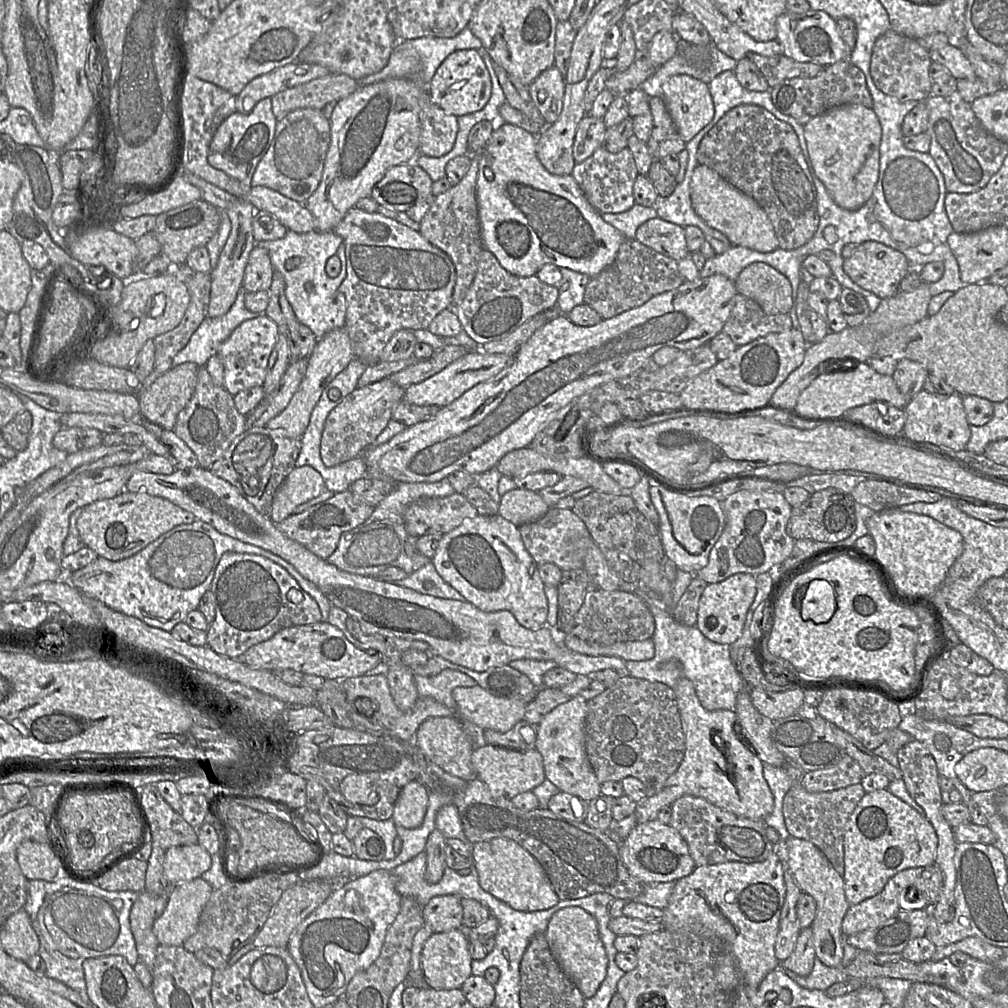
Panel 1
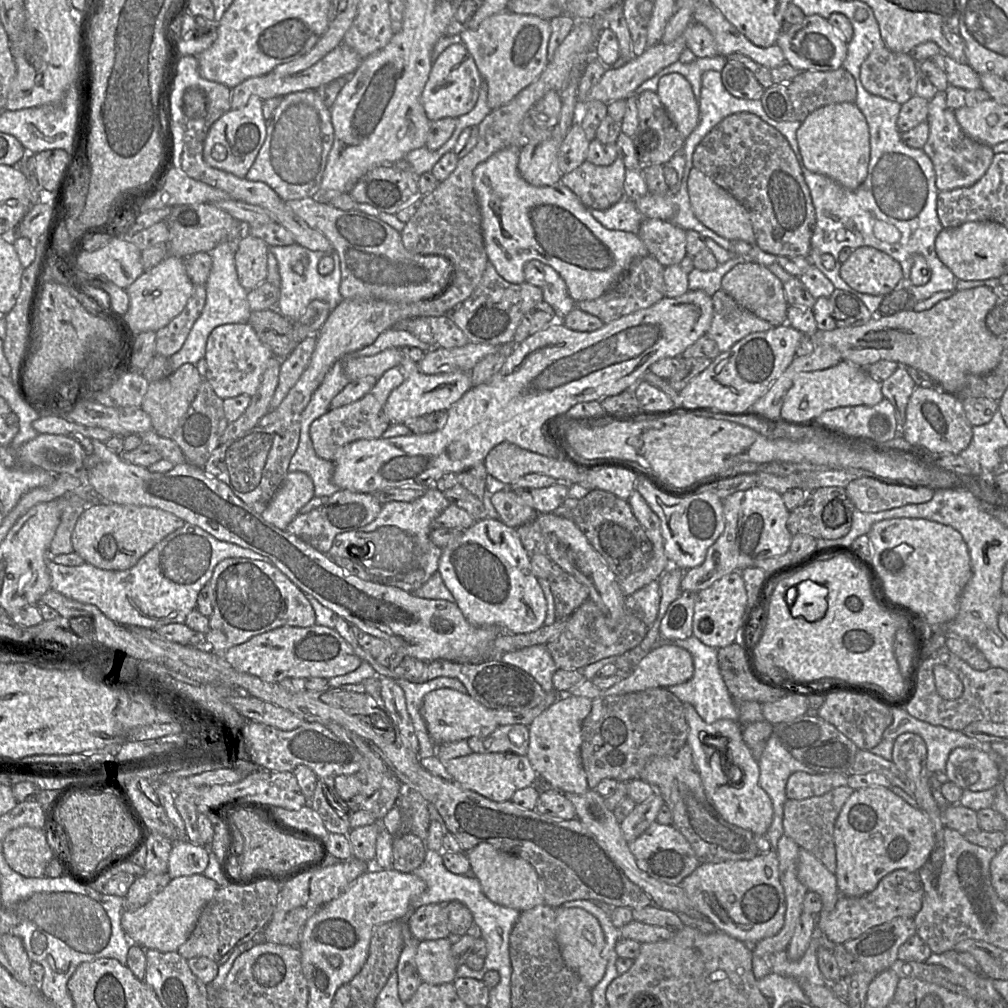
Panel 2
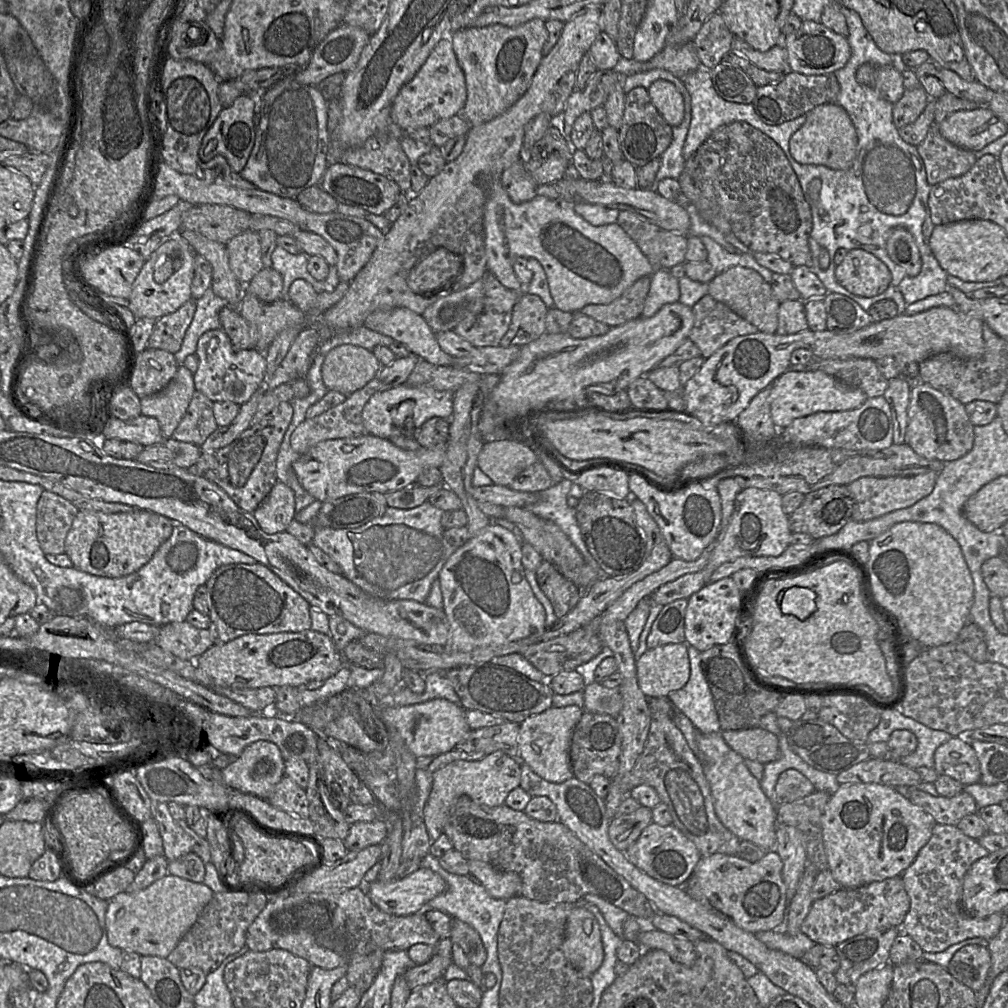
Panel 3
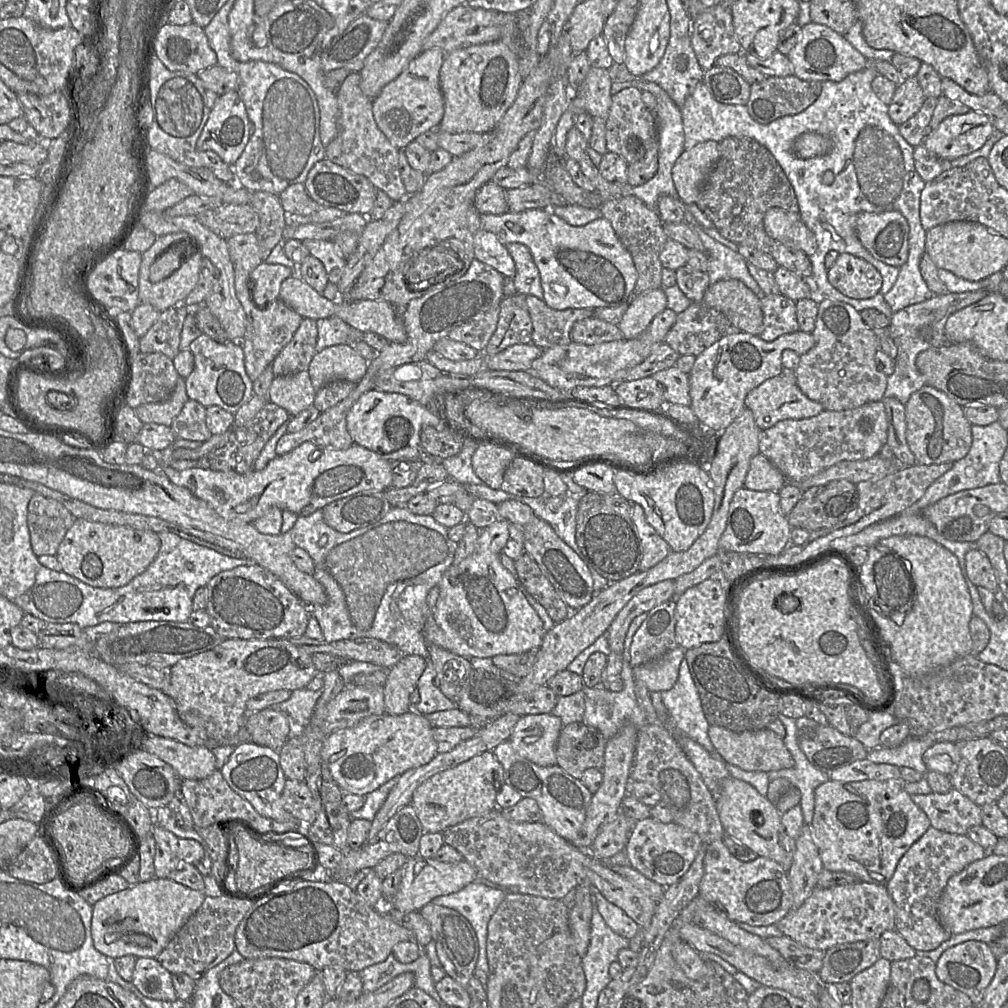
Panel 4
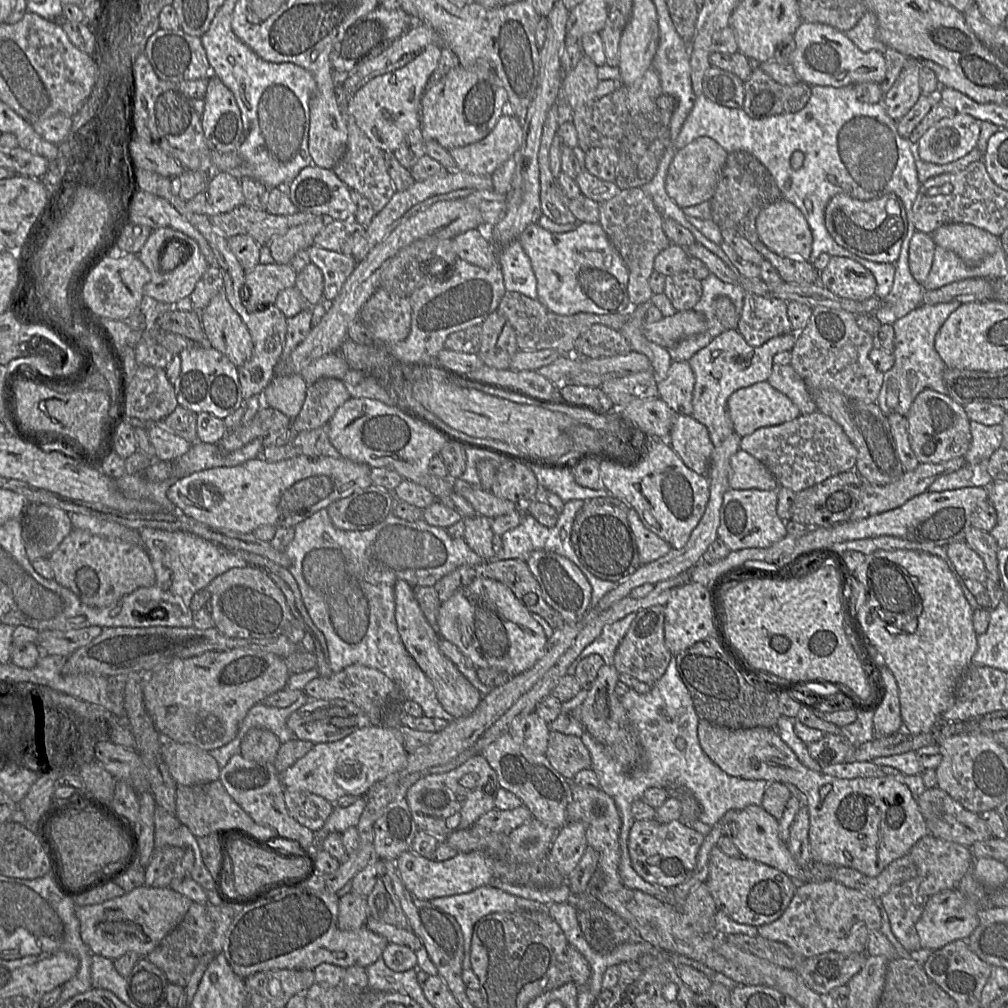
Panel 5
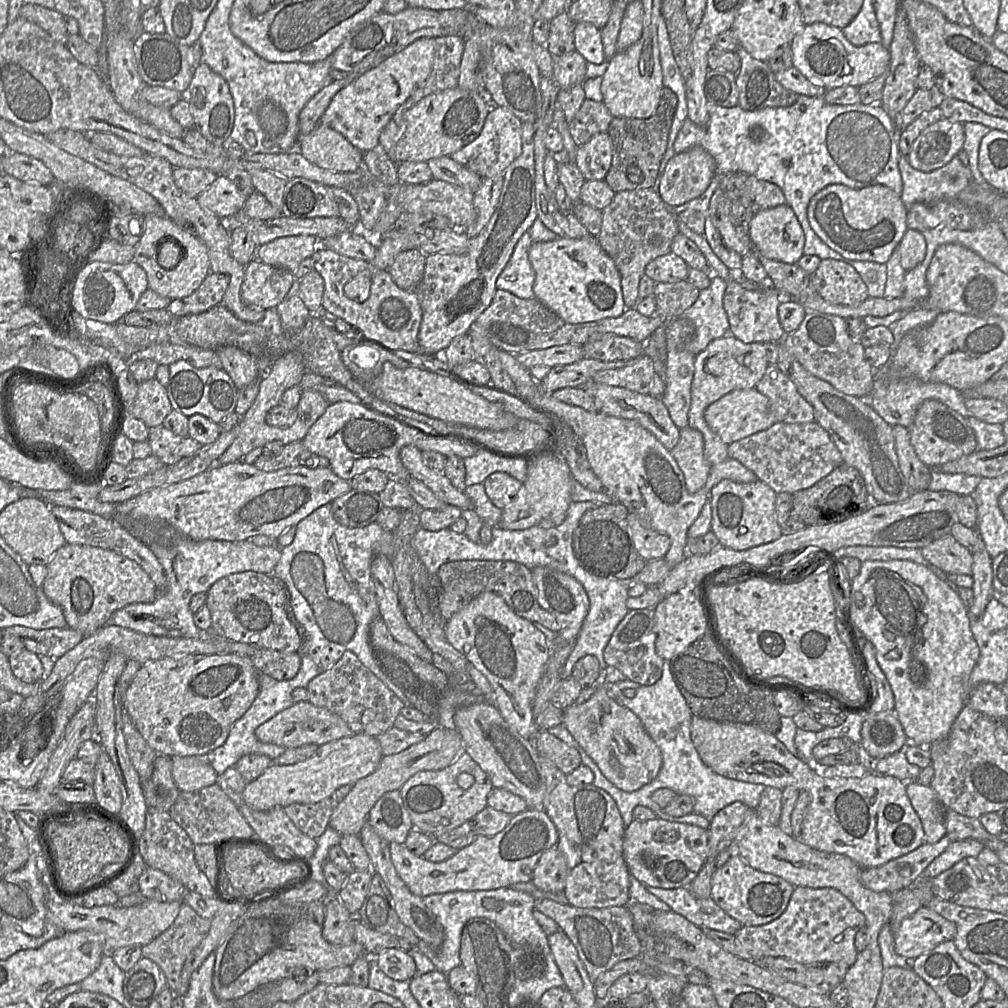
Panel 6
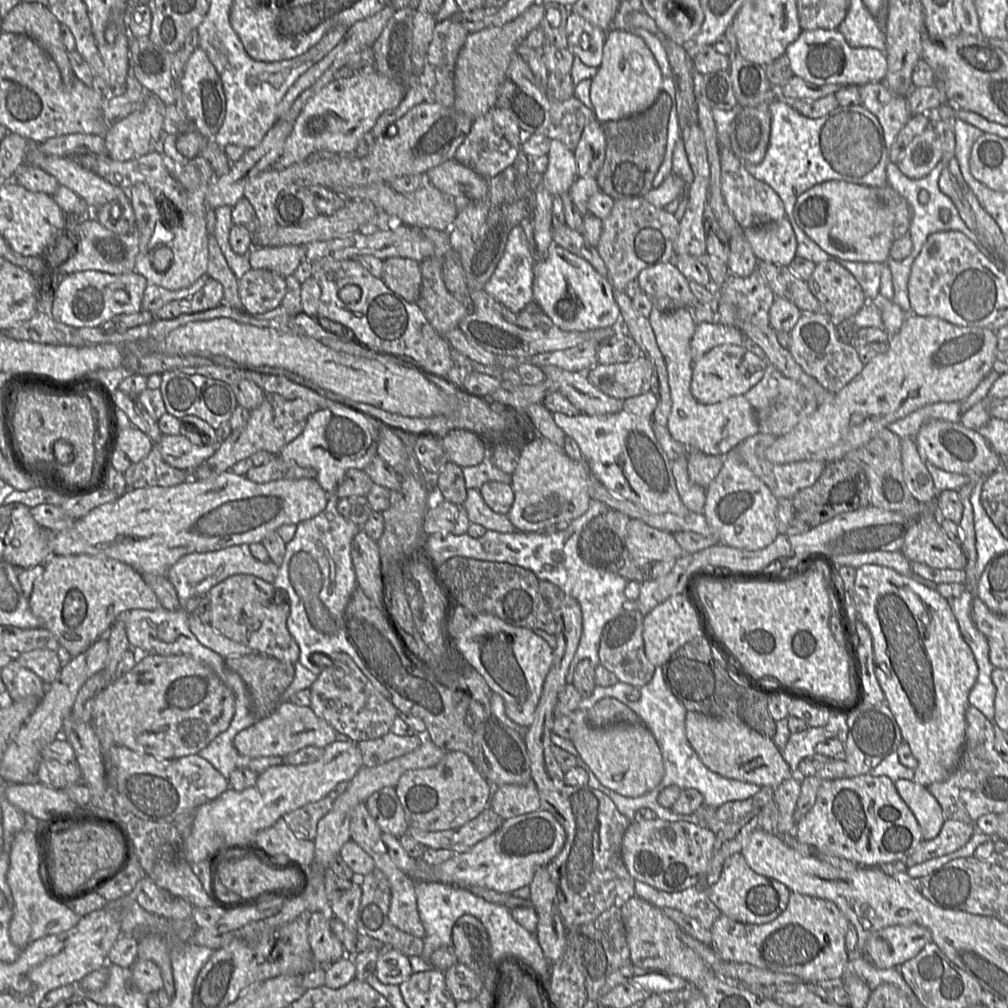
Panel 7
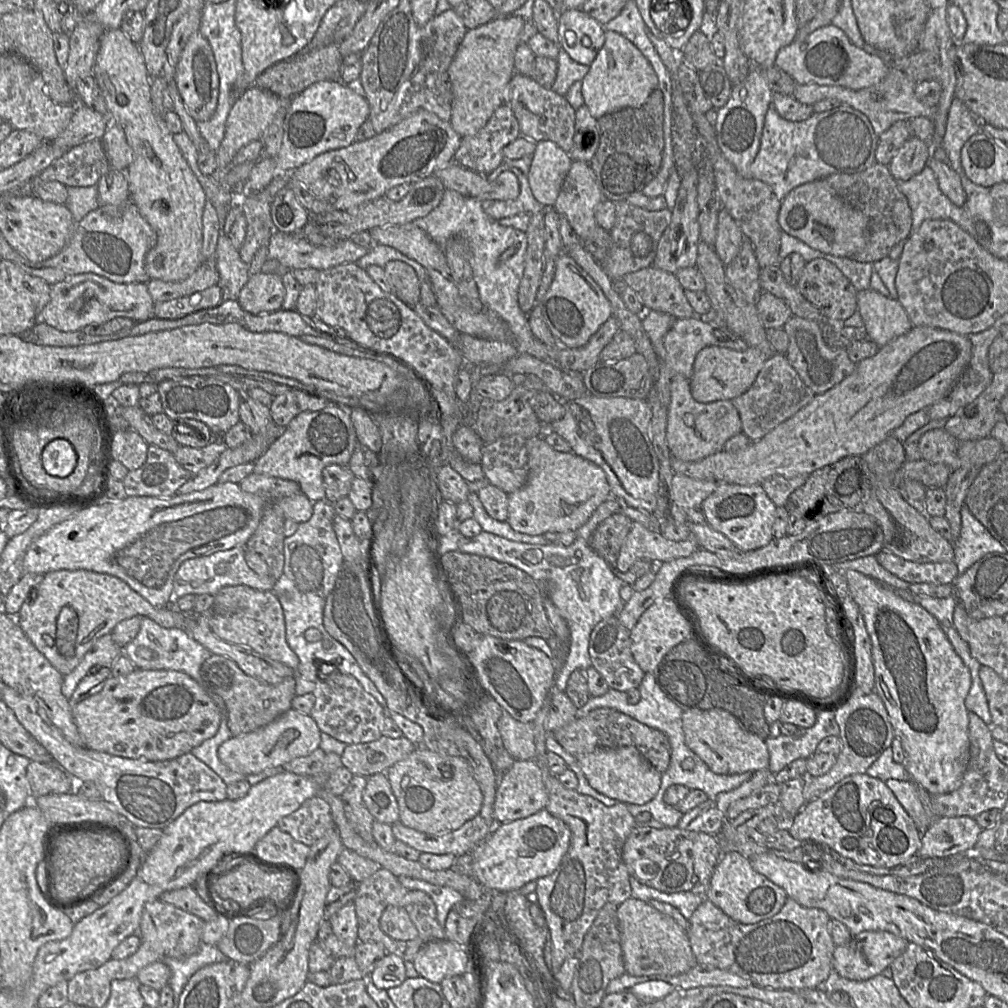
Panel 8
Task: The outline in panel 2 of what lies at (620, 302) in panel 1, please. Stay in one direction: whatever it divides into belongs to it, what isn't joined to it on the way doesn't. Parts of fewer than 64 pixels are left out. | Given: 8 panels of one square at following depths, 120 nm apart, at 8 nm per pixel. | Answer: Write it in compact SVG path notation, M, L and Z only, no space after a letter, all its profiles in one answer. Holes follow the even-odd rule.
M652 255L638 257L629 265L618 283L597 299L584 300L577 307L609 323L637 310L648 308L665 297L664 269Z

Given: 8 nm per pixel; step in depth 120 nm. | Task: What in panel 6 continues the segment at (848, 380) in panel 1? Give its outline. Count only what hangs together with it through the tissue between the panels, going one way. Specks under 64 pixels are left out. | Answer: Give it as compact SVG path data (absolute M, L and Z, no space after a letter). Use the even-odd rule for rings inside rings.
M755 388L735 390L724 395L706 408L704 419L710 429L727 445L768 429L776 423L768 398Z

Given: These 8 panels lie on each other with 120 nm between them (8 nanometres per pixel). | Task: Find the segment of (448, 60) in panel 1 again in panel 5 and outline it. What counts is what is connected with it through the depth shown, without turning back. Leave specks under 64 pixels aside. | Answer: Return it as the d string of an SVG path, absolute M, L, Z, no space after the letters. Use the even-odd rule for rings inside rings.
M430 44L404 66L370 79L346 101L344 110L354 117L357 126L375 146L383 151L393 152L410 131L419 127L421 98L427 90L427 82L437 67L440 56L441 46Z

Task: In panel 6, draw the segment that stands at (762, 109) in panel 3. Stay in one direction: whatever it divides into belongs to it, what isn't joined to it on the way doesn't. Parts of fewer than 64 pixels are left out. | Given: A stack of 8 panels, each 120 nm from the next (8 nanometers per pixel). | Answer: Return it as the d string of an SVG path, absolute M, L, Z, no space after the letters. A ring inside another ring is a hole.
M740 44L735 51L741 66L736 77L739 106L748 111L788 107L800 95L784 88L770 70L767 62L752 58Z

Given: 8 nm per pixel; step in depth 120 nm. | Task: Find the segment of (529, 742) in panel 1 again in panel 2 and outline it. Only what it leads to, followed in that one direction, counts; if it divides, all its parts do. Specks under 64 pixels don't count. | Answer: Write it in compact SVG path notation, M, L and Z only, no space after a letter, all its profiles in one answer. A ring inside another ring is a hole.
M521 724L503 725L488 736L471 737L467 742L473 753L510 752L520 756L526 755L529 729Z

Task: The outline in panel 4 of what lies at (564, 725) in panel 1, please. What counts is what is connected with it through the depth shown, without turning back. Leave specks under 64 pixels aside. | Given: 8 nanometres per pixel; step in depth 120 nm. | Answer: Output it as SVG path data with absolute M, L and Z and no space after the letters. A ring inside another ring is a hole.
M550 714L520 717L513 727L510 742L522 757L538 766L557 765L556 745L563 728L561 719Z

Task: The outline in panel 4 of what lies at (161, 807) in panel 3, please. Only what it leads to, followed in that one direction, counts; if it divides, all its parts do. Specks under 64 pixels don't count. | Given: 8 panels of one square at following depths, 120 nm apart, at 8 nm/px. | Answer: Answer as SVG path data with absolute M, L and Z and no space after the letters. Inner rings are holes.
M160 825L153 826L152 835L155 840L155 878L168 878L173 870L183 869L183 864L196 865L203 858L203 847L195 840L179 838Z

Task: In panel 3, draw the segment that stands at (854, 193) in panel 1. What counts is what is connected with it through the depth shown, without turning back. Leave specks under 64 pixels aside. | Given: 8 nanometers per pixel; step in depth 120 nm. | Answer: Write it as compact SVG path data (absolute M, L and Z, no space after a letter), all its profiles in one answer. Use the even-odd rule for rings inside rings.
M824 103L805 115L806 121L790 138L790 155L801 164L848 169L857 154L857 133L847 111L837 103Z

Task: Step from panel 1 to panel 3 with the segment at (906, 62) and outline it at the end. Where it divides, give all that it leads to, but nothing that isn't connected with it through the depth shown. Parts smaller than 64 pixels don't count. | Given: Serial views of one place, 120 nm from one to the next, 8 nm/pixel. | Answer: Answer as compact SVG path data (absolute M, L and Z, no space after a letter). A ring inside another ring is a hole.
M862 64L856 72L859 84L875 89L885 100L894 104L906 90L903 76L894 65Z

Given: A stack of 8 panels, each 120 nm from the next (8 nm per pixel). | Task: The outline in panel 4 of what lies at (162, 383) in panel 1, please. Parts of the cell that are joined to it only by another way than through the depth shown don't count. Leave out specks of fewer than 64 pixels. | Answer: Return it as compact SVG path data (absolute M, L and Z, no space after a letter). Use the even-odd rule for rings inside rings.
M179 376L167 400L140 405L135 409L135 413L143 424L156 423L170 427L188 399L185 379Z

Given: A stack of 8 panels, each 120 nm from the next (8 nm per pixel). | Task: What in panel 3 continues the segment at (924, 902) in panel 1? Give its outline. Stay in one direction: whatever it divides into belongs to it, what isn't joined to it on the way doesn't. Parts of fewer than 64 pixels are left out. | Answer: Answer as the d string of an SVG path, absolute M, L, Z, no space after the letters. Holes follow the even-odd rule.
M901 877L858 888L843 888L822 899L813 901L801 925L801 933L815 944L837 947L839 944L868 932L890 927L900 928L910 909L910 898Z

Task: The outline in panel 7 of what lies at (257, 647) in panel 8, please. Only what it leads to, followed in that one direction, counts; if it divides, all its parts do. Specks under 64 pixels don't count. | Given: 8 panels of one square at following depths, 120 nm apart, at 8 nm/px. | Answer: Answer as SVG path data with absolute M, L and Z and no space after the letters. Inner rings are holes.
M252 575L228 577L207 593L211 606L210 625L223 636L248 646L254 652L295 664L299 647L287 628L289 597L286 591Z

